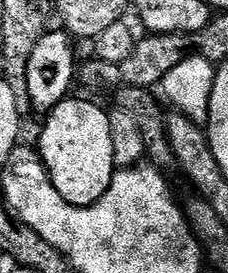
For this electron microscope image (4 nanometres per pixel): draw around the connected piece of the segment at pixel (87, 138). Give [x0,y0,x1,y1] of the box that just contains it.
[37,98,117,208]

